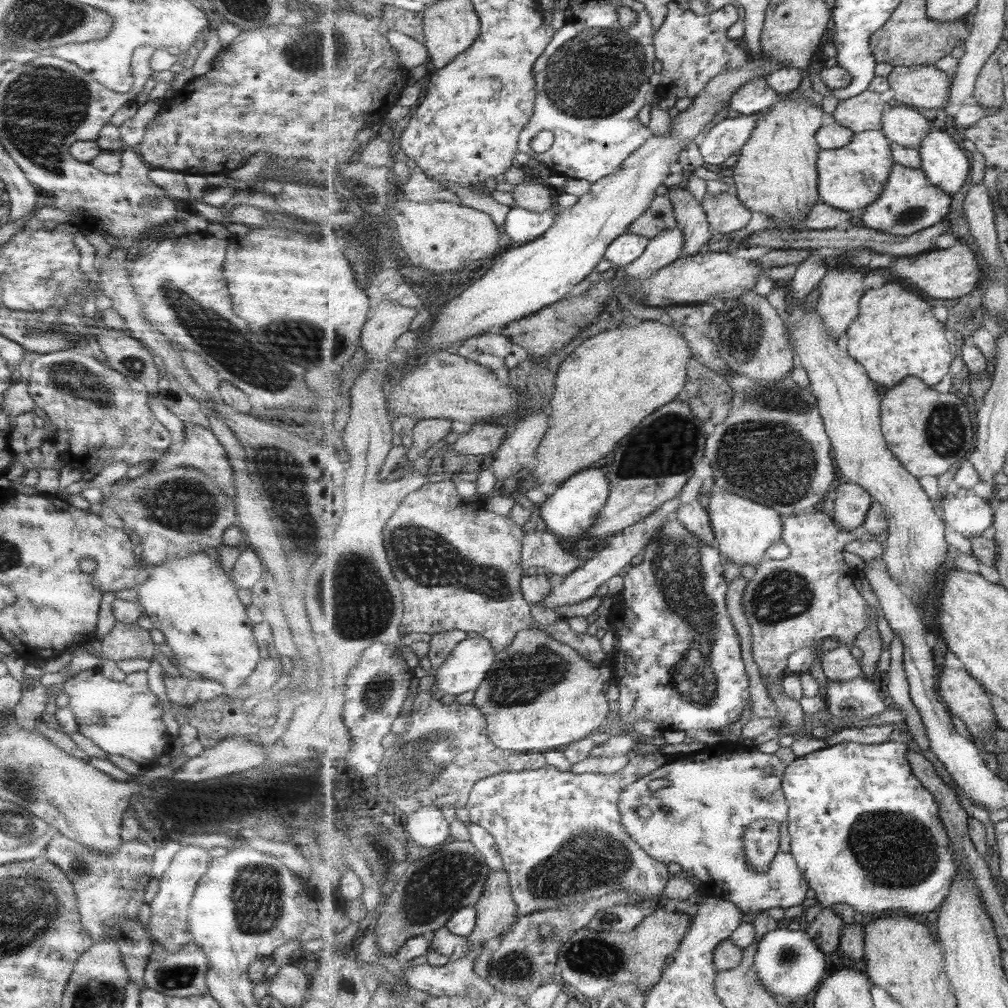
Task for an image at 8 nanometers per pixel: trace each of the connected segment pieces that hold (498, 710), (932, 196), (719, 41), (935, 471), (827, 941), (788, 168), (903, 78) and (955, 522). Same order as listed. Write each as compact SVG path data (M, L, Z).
M541 627L527 629L517 633L511 646L496 656L488 677L476 690L473 703L485 713L489 736L503 750L520 753L563 750L572 742L591 736L605 723L605 718L609 716L609 699L603 688L614 681L611 665L600 667L572 646L555 639L549 633L545 634Z
M894 164L882 195L867 208L858 213L863 226L895 236L913 236L913 234L932 228L943 222L952 209L952 195L941 187L935 186L922 168L909 168Z
M671 1L662 25L655 31L654 45L656 58L662 63L659 94L665 97L674 94L676 98L685 96L694 99L715 77L733 68L743 68L749 61L745 40L741 43L729 38L728 30L742 16L739 6L726 4L721 10L701 16L686 6Z
M907 376L899 386L883 395L881 425L883 435L905 468L916 478L941 476L968 458L976 446L976 433L969 408L954 389L947 394L927 386L921 378Z
M831 907L824 910L809 924L807 931L826 956L839 952L842 930L846 928L845 921L839 912Z
M796 91L781 97L765 111L749 142L740 150L731 167L736 195L751 212L763 212L781 229L804 220L820 198L817 131L823 126L823 108L813 106Z
M935 65L895 67L888 79L891 94L901 105L931 110L949 102L953 75L937 70Z
M960 487L955 494L943 496L944 521L969 541L993 529L993 503L980 498L972 489Z

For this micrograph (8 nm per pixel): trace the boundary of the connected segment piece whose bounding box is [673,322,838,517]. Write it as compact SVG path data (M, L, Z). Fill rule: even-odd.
M673 322L673 325L677 325L682 330L684 337L689 341L697 362L706 364L711 370L718 372L718 374L724 374L729 386L732 386L735 392L735 394L733 394L731 414L729 414L729 417L727 417L727 420L725 420L723 424L717 426L716 432L713 432L713 436L709 436L709 442L707 442L707 448L705 448L705 456L707 456L707 458L711 460L711 464L713 464L713 472L715 472L715 480L717 480L717 484L719 484L723 490L727 490L727 492L733 492L733 494L738 494L739 496L752 500L753 502L773 507L775 510L778 510L783 517L793 517L797 514L806 514L814 506L819 506L827 496L832 495L834 492L833 482L837 480L838 472L835 458L833 458L832 440L826 430L824 418L819 411L819 400L817 400L812 394L810 387L799 386L790 375L787 375L782 379L777 379L776 381L769 381L768 383L756 381L749 375L744 375L743 373L732 369L729 366L729 363L720 355L715 342L713 342L713 339L709 334L705 336L701 332L698 332L695 327L689 325L681 325L677 322Z

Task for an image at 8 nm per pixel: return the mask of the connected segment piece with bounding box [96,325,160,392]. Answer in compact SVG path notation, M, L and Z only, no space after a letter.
M101 325L96 342L111 369L139 381L147 392L156 392L160 374L150 353L138 340Z

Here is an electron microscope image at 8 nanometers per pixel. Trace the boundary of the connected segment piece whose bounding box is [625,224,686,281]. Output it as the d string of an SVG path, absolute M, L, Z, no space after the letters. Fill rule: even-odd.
M679 224L650 239L645 252L630 265L625 266L625 274L638 281L645 280L654 272L664 269L684 256L684 230Z

